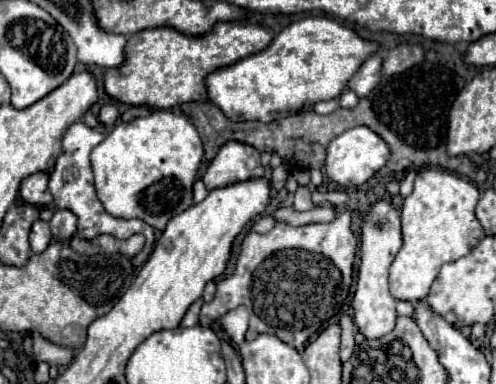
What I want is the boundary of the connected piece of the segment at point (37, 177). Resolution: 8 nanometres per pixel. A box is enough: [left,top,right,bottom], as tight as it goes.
[19,172,53,208]

